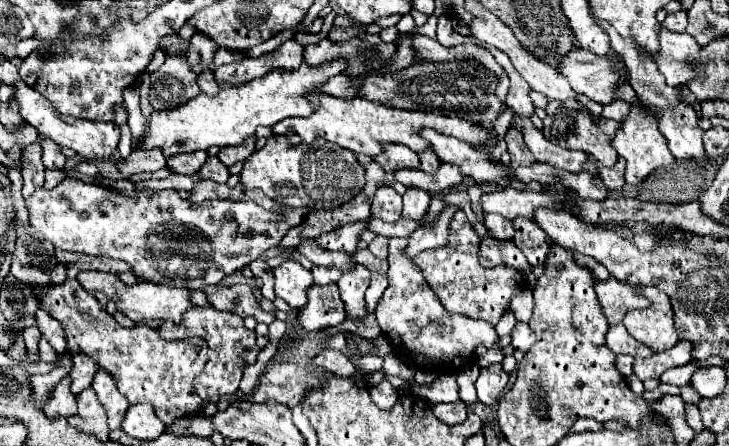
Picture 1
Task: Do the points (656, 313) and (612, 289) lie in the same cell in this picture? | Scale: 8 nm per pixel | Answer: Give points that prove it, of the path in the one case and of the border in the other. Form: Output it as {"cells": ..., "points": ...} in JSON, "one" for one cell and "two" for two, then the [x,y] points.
{"cells":"two","points":[[623,322],[628,311],[633,310],[633,308],[646,308],[649,306],[648,299],[641,296],[638,292]]}

